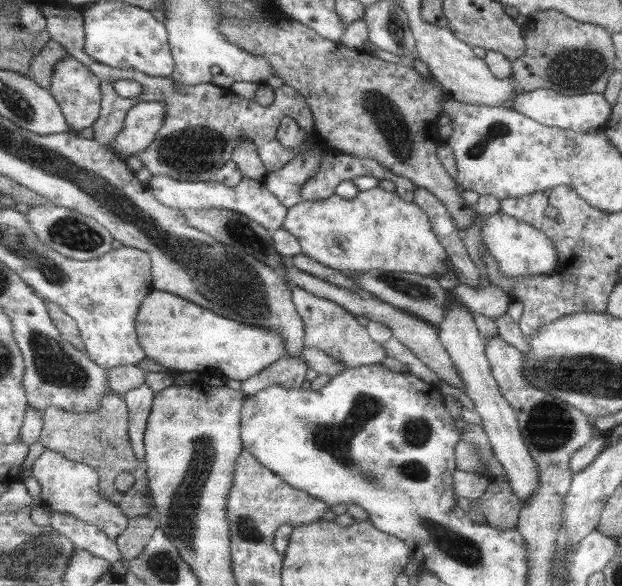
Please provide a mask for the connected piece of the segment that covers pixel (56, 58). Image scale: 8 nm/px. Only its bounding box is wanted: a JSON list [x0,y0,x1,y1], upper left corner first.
[29,38,68,90]

